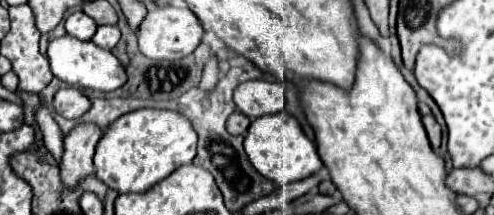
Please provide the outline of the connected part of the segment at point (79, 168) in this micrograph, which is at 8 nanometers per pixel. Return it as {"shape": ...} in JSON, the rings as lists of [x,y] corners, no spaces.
{"shape":[[[82,123],[64,139],[64,153],[60,161],[60,181],[64,189],[78,189],[82,177],[94,173],[92,155],[102,137],[102,131],[96,125]]]}

